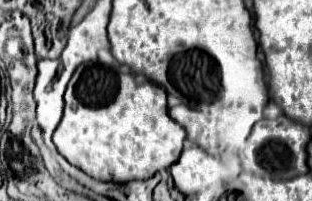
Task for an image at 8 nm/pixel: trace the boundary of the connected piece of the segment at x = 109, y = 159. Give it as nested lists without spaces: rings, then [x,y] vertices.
[[[118,62],[80,64],[64,100],[64,116],[54,130],[54,144],[70,164],[88,176],[104,182],[150,178],[158,170],[170,168],[182,152],[186,130],[168,116],[162,86],[150,80],[136,82],[134,74]]]

